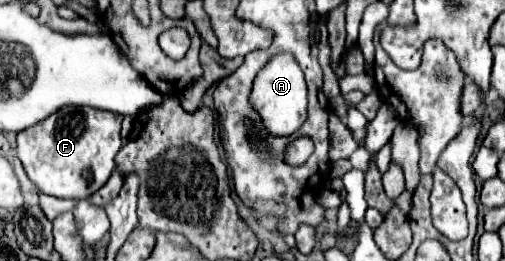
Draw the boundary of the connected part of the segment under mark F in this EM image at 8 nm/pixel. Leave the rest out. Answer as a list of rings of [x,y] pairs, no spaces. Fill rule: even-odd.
[[[66,106],[30,130],[18,132],[18,158],[40,192],[72,200],[90,198],[116,168],[114,158],[122,148],[120,124],[118,114],[90,106]]]

